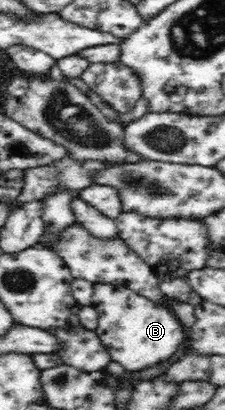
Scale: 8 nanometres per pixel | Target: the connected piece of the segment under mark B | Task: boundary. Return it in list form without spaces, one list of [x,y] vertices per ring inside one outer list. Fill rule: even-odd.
[[[95,283],[91,306],[98,313],[98,328],[95,332],[103,347],[111,353],[112,361],[120,363],[127,371],[140,371],[152,368],[153,365],[169,362],[184,345],[187,338],[185,327],[166,305],[159,305],[153,300],[145,298],[144,295],[129,290],[129,288],[108,283]]]

